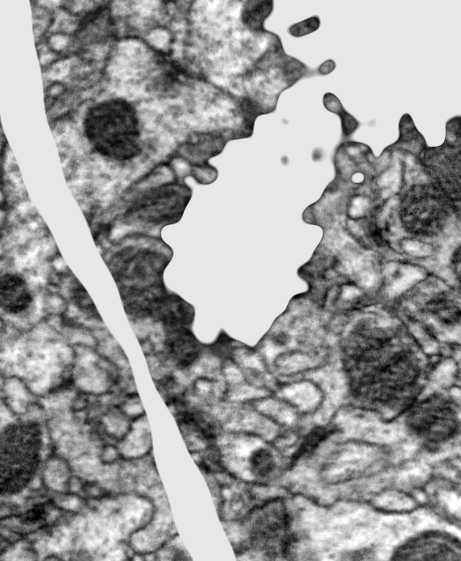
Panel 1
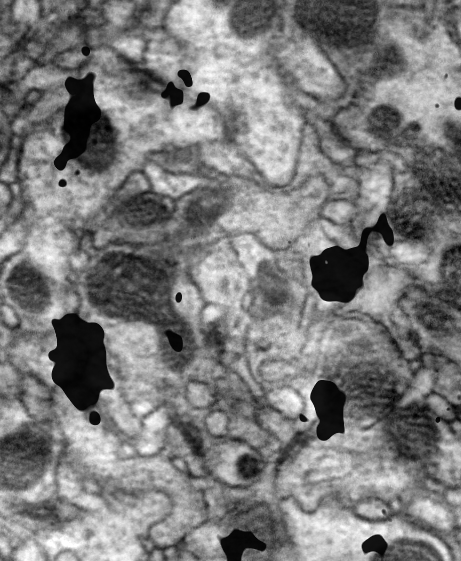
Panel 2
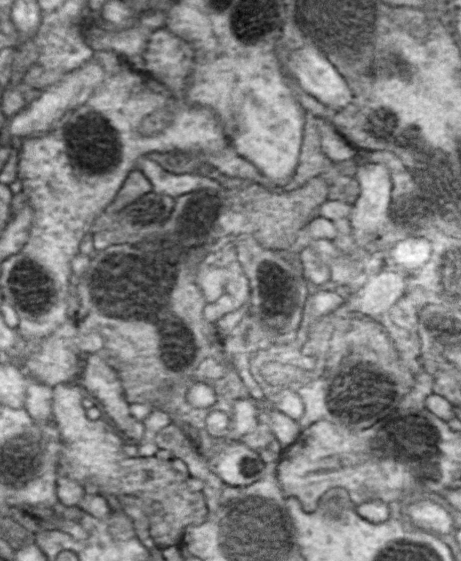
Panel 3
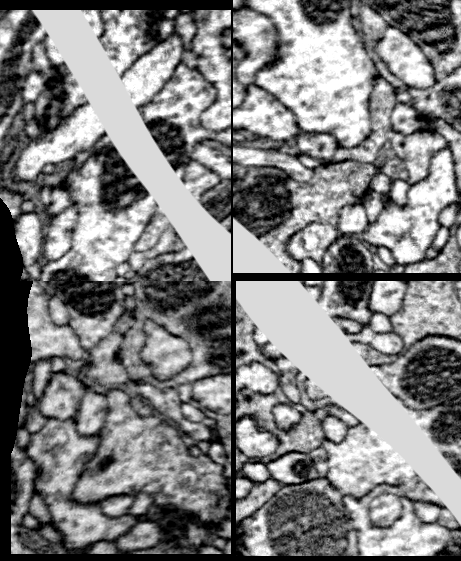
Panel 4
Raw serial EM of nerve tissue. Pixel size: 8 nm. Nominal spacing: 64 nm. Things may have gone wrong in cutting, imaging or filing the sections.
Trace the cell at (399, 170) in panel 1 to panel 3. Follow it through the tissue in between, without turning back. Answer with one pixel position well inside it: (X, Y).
(370, 213)

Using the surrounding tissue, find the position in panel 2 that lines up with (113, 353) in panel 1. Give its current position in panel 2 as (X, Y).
(122, 350)

